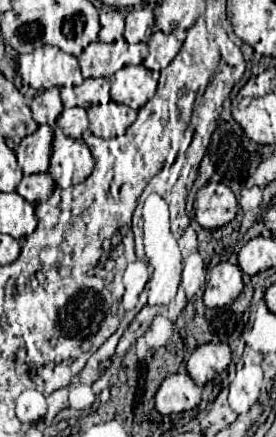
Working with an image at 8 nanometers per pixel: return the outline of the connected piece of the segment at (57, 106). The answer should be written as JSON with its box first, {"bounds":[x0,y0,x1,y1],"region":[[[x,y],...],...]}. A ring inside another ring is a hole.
{"bounds":[31,88,63,126],"region":[[[51,88],[51,90],[45,90],[41,94],[37,94],[31,102],[31,112],[33,112],[33,120],[37,124],[49,124],[53,126],[57,116],[61,114],[63,110],[63,104],[61,104],[61,98],[59,98],[59,88]]]}

